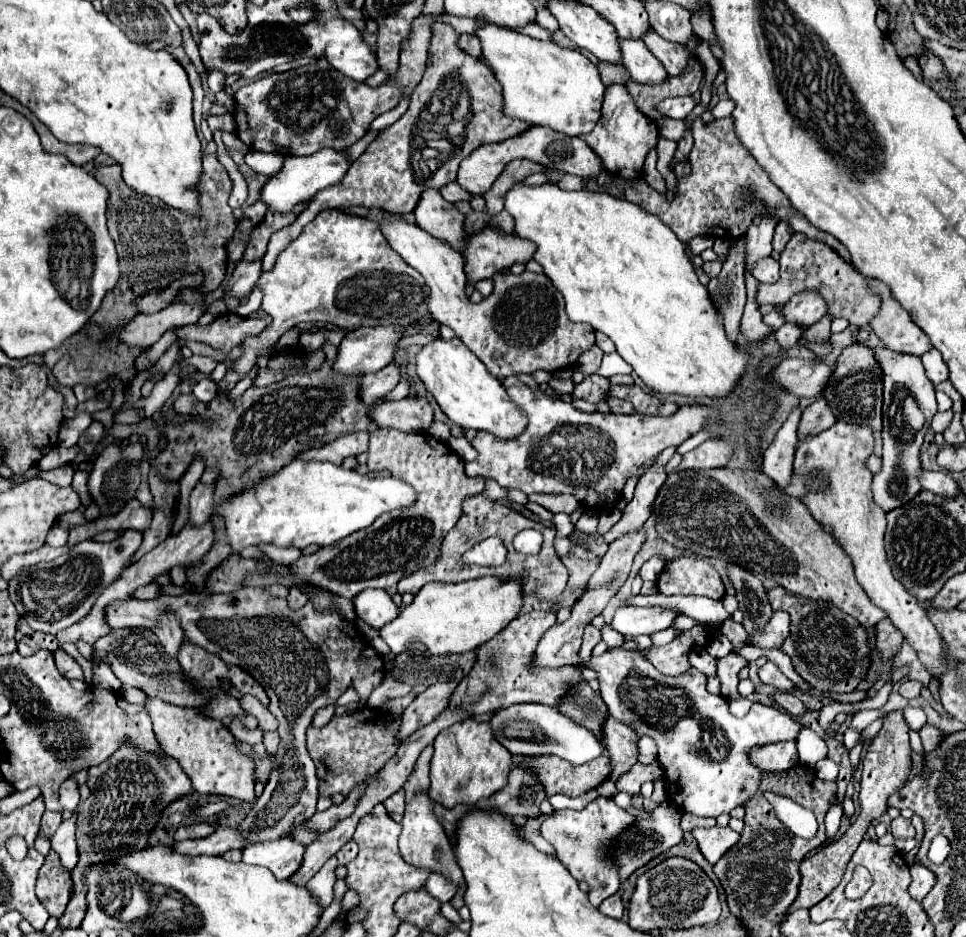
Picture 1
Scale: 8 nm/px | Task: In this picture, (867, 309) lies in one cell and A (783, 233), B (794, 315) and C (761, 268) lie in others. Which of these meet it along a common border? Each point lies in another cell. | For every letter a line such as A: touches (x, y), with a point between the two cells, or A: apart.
A: touches (787, 241)
B: touches (814, 294)
C: touches (778, 277)

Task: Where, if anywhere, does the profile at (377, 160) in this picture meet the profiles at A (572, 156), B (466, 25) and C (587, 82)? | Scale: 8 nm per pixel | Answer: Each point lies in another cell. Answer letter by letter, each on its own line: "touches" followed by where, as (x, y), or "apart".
A: touches (486, 143)
B: touches (451, 25)
C: touches (500, 95)

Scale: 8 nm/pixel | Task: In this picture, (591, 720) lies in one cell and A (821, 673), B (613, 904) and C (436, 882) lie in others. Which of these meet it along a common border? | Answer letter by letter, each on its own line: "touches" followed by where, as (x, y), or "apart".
A: apart
B: apart
C: apart

